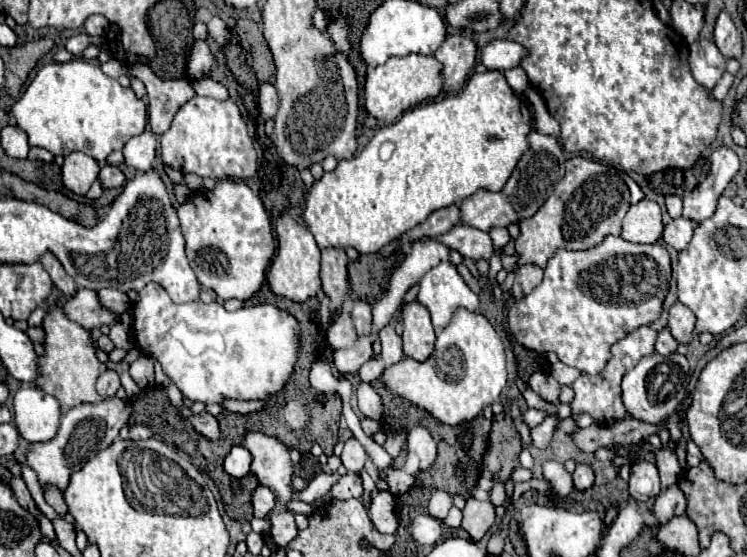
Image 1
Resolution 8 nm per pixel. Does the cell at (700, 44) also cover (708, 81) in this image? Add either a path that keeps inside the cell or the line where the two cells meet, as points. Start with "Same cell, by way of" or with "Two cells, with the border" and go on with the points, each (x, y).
Same cell, by way of (706, 76)

